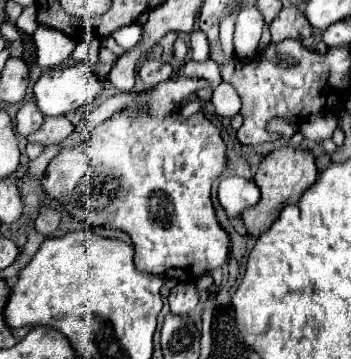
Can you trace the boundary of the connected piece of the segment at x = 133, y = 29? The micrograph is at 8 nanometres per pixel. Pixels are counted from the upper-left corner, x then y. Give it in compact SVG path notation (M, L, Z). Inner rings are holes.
M140 22L128 24L128 26L124 26L124 28L113 32L111 36L124 50L130 50L130 48L134 48L142 40L142 36L144 36L144 24L140 24Z

